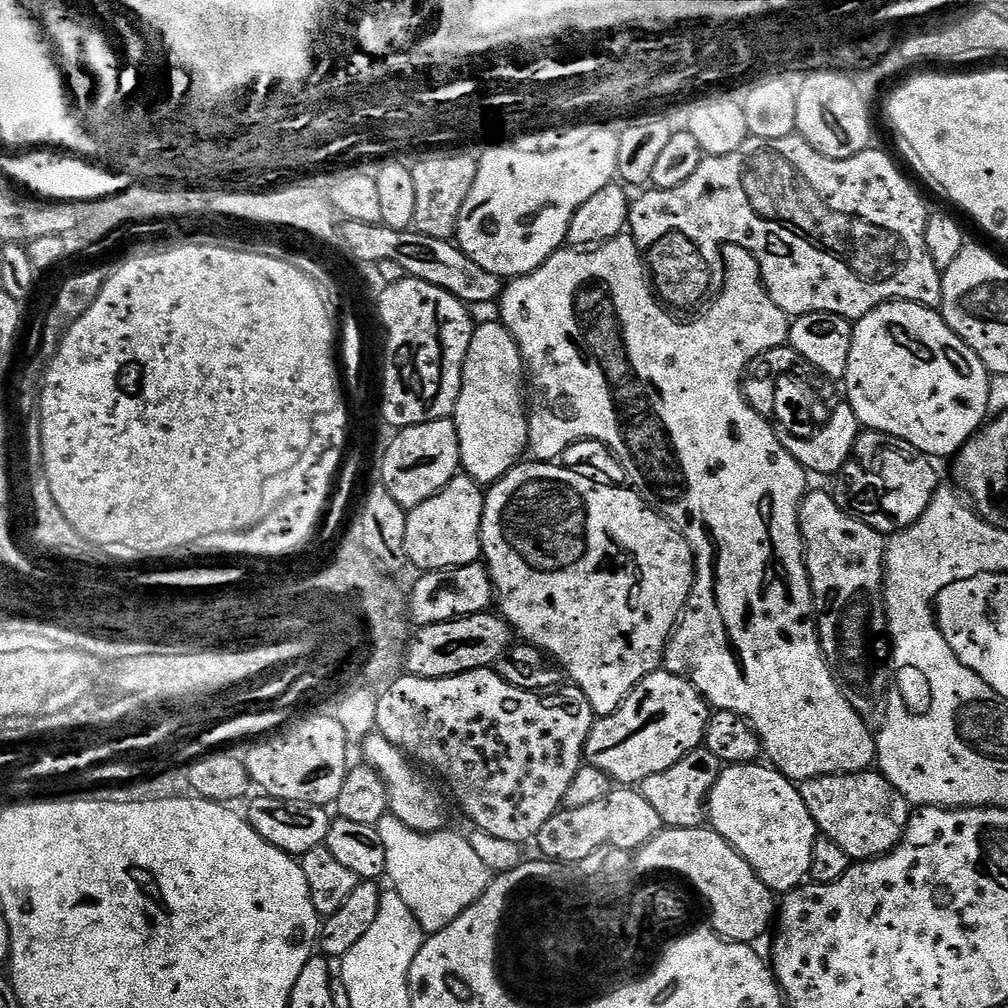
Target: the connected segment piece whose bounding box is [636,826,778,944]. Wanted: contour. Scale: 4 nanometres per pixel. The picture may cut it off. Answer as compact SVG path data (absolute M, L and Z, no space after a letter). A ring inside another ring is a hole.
M701 826L699 828L668 828L660 831L646 846L637 851L636 856L640 860L641 868L680 868L680 872L688 872L696 884L700 884L698 894L708 902L712 911L710 917L717 928L728 937L736 937L740 944L752 944L756 942L764 931L768 928L768 923L773 923L778 912L777 897L758 878L756 871L718 834L711 826Z

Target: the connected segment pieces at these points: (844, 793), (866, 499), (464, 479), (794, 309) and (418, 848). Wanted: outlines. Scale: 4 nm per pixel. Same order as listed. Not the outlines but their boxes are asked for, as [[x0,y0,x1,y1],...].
[[799,771,910,862],[842,431,942,534],[406,474,485,573],[627,134,942,321],[376,814,494,934]]

